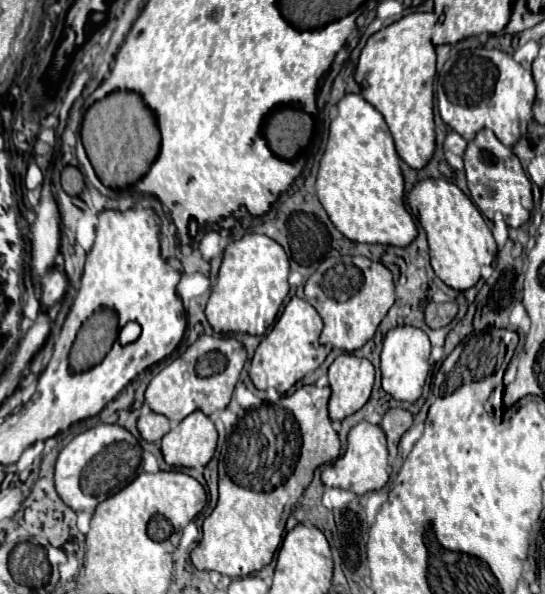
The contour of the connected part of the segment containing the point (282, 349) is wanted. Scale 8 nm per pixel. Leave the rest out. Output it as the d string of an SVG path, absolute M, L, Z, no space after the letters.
M292 298L272 330L264 336L260 346L256 348L248 376L258 390L276 388L278 394L286 394L298 380L302 380L308 372L314 372L326 358L326 348L318 342L322 330L322 318L318 312L302 298Z

